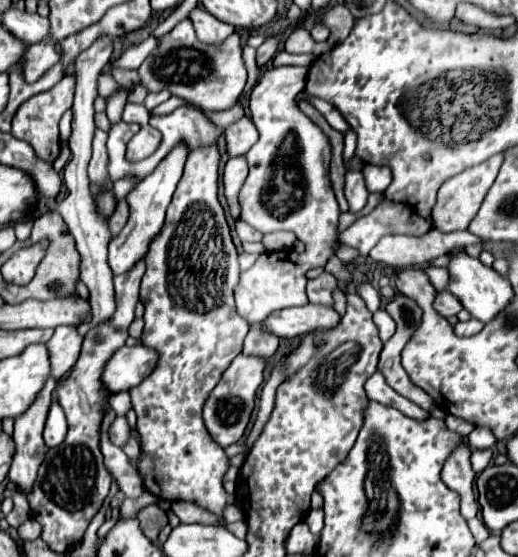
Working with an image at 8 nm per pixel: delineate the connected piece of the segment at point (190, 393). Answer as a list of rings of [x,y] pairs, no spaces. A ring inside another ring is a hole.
[[[216,143],[200,145],[190,151],[184,175],[168,207],[166,223],[146,255],[146,273],[140,285],[140,301],[146,309],[140,343],[158,353],[158,363],[152,375],[148,375],[128,393],[138,415],[136,427],[140,433],[140,457],[132,465],[136,467],[144,489],[158,499],[190,501],[220,517],[220,527],[224,527],[222,513],[226,505],[236,505],[234,495],[228,495],[222,487],[222,477],[230,465],[224,449],[218,447],[218,443],[214,443],[214,439],[208,435],[202,419],[202,407],[232,359],[242,353],[242,341],[250,325],[236,313],[234,307],[232,289],[240,275],[238,251],[232,241],[224,209],[218,201],[218,165],[220,147]]]

